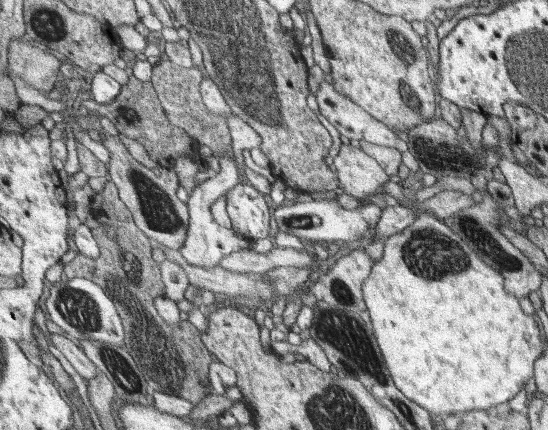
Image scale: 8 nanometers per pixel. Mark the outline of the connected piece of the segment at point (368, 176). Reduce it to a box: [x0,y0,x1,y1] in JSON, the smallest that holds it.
[335,140,391,199]

